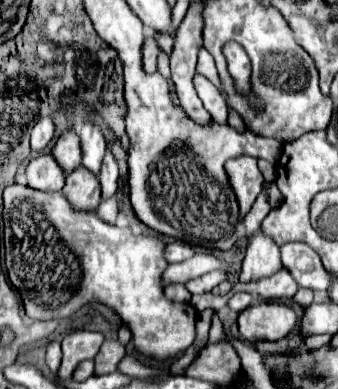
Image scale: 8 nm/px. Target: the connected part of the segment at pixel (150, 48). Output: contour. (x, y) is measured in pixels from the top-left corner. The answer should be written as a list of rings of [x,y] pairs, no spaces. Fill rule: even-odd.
[[[152,36],[146,38],[144,46],[142,46],[142,68],[144,72],[156,72],[156,58],[158,58],[158,44]]]

